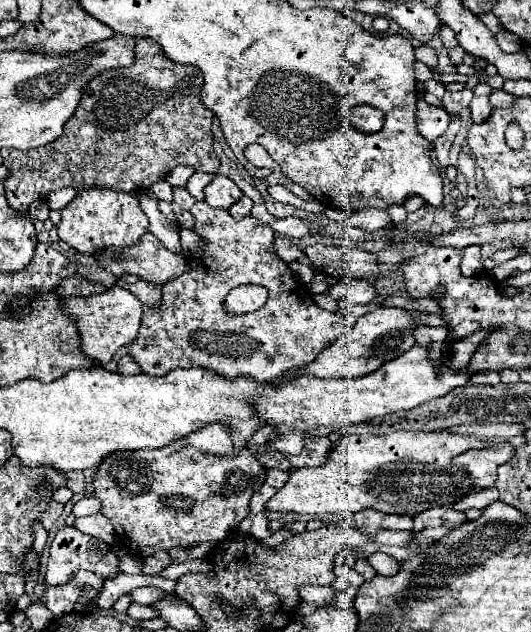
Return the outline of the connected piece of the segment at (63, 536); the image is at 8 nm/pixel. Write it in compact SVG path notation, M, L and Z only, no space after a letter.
M61 525L57 535L55 535L55 539L53 539L53 543L51 543L51 549L49 549L45 585L35 585L35 595L41 599L47 587L55 587L55 585L67 583L71 579L71 575L75 571L79 571L79 569L93 571L93 573L97 573L103 579L113 579L117 575L117 563L119 563L119 559L115 557L115 553L111 551L111 547L107 543L103 543L103 541L91 537L91 535L85 535L79 529L75 529L75 527Z

